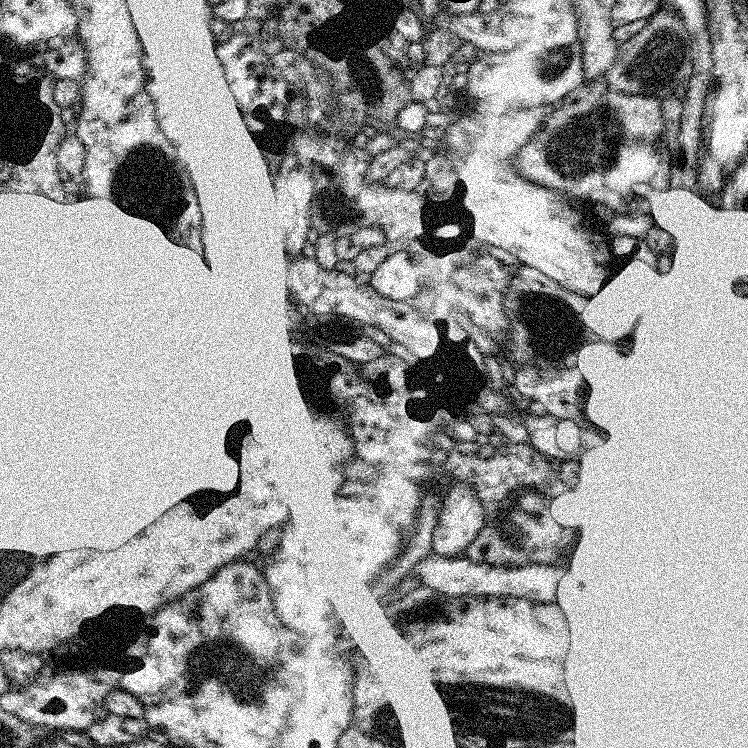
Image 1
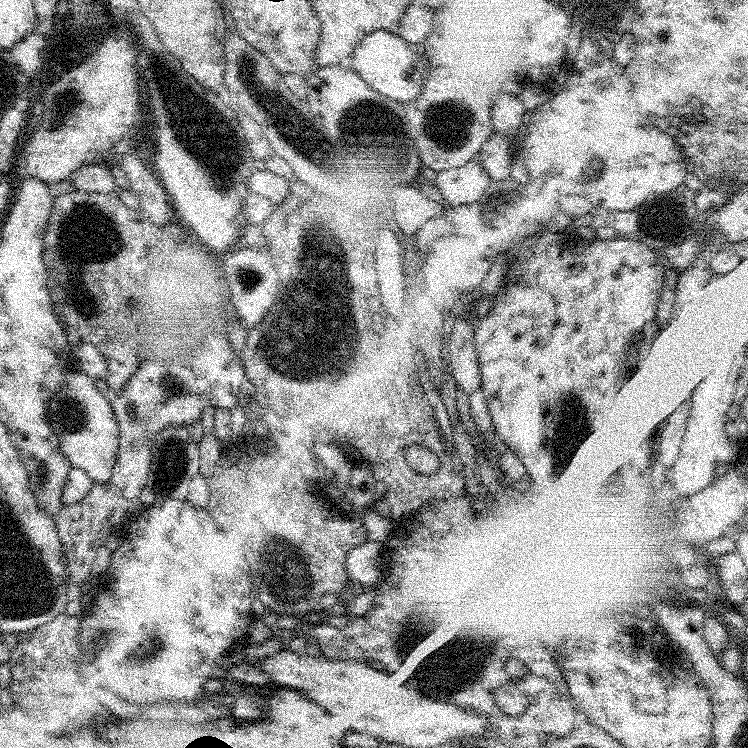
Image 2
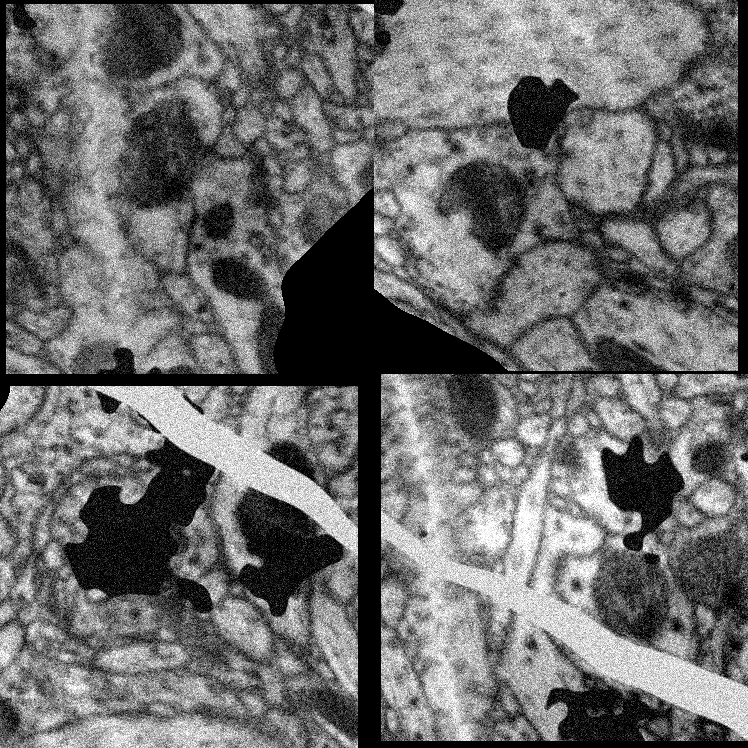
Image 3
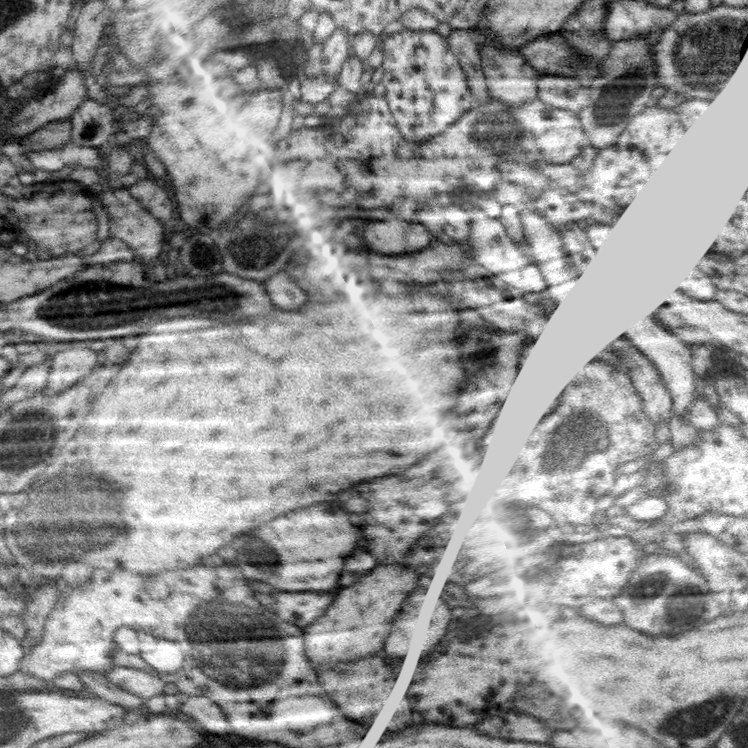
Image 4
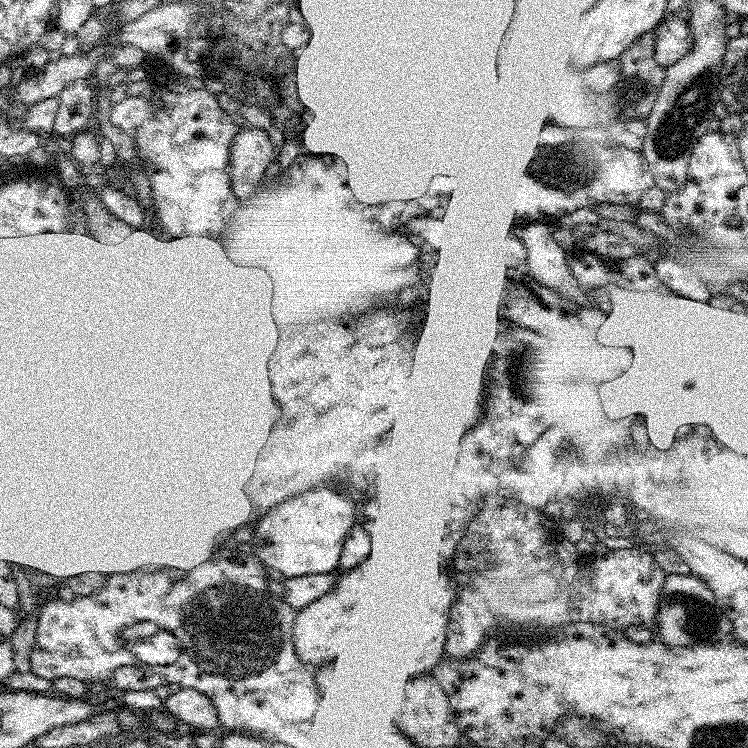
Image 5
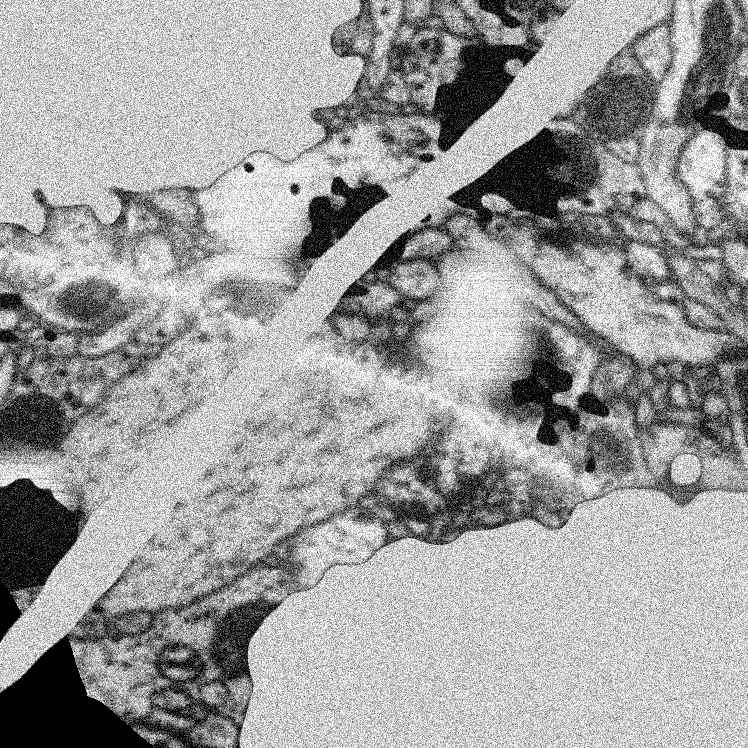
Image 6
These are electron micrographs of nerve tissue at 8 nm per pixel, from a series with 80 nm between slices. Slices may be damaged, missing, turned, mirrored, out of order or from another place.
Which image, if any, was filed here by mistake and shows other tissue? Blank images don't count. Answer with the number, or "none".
2

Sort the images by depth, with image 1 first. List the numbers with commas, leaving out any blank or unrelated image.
1, 3, 6, 5, 4

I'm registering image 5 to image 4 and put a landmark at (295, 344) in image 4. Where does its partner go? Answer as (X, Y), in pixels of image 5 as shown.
(288, 343)

